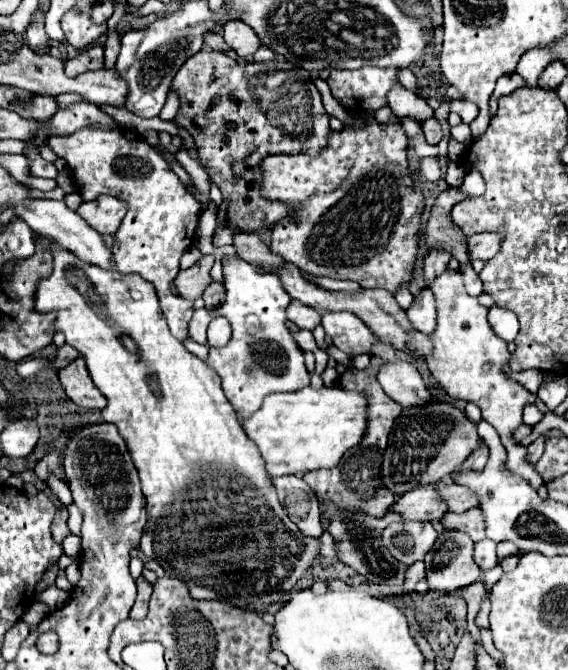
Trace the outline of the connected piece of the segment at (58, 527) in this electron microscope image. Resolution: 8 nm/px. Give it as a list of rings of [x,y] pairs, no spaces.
[[[62,507],[60,513],[56,515],[56,525],[52,527],[52,533],[54,533],[54,537],[56,537],[58,543],[62,543],[64,537],[70,535],[70,529],[68,529],[68,525],[66,525],[66,519],[68,519],[68,513],[66,513],[66,509]]]

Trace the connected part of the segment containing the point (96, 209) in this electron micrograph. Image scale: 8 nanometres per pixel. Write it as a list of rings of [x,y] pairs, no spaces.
[[[100,195],[94,201],[81,203],[76,212],[98,233],[114,235],[122,223],[126,211],[128,211],[128,205],[122,199],[110,197],[110,195]]]

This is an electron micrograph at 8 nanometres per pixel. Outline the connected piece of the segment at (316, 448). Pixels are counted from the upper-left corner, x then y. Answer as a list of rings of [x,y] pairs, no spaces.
[[[304,387],[294,393],[270,393],[264,397],[262,407],[242,421],[242,429],[258,445],[270,477],[336,465],[344,451],[360,443],[364,425],[366,397],[340,387]]]

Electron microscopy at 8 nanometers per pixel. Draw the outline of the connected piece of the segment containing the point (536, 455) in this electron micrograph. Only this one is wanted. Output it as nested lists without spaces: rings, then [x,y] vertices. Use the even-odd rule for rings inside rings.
[[[540,435],[534,443],[530,443],[528,445],[528,459],[532,461],[532,463],[536,463],[540,457],[542,457],[542,453],[544,453],[544,443],[546,443],[546,435]]]

